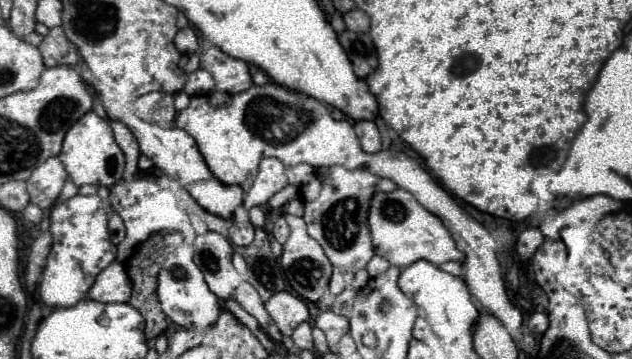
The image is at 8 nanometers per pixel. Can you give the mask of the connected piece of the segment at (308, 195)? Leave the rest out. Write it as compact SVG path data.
M313 179L311 183L307 183L307 185L301 189L301 197L303 197L303 201L313 201L313 199L319 195L319 189L321 189L319 179Z

